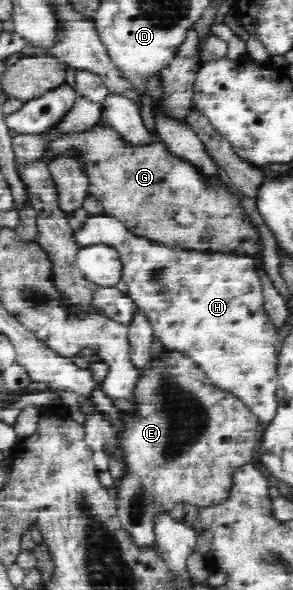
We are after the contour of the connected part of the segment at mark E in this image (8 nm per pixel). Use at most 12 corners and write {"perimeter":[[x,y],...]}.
{"perimeter":[[191,359],[140,375],[113,485],[139,551],[155,510],[221,501],[261,424]]}

